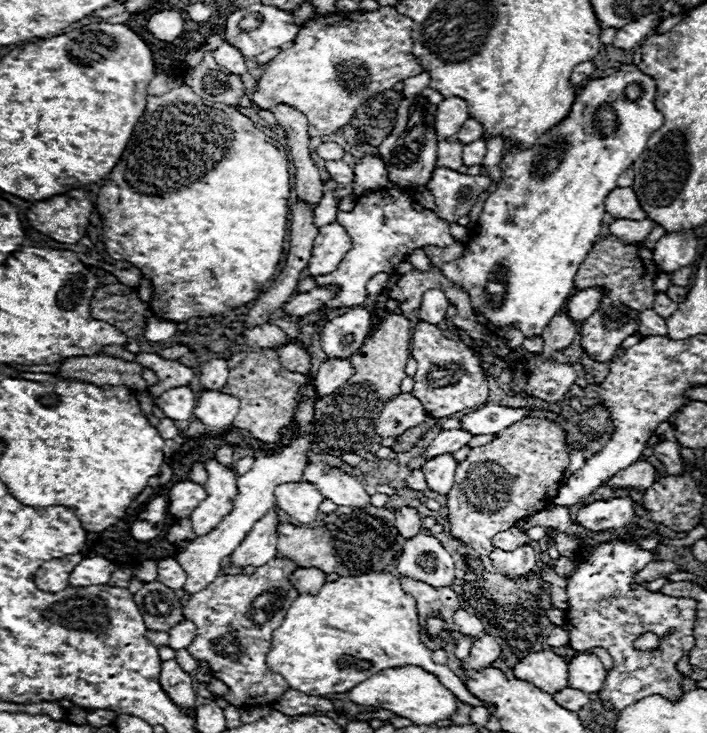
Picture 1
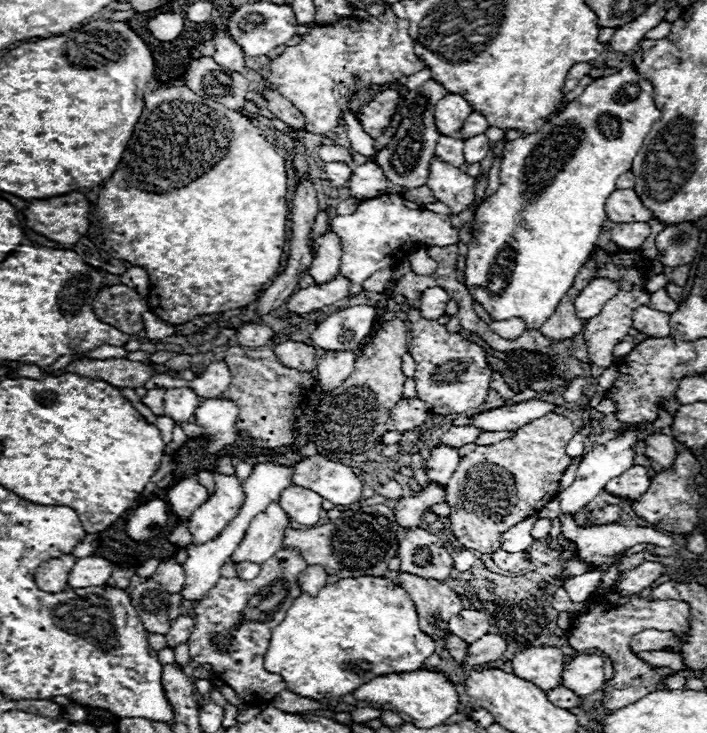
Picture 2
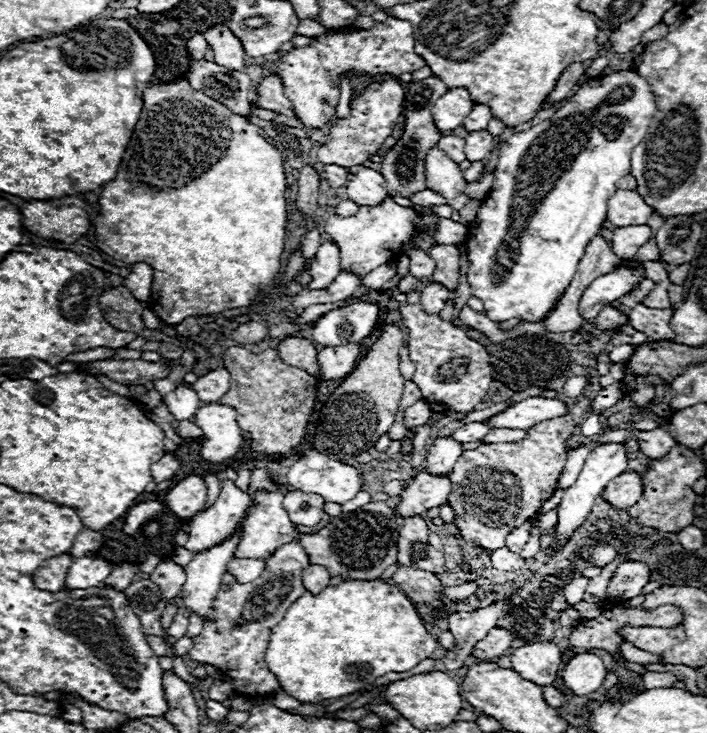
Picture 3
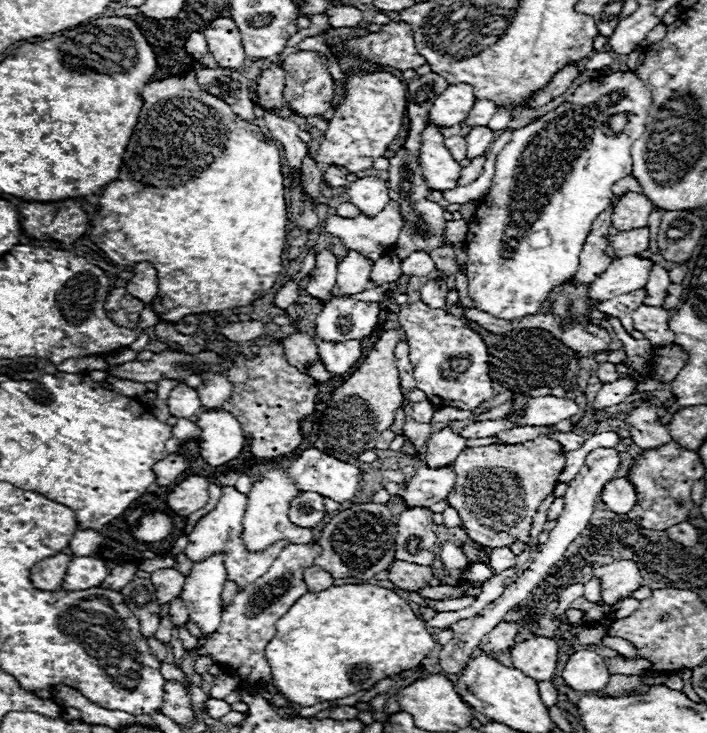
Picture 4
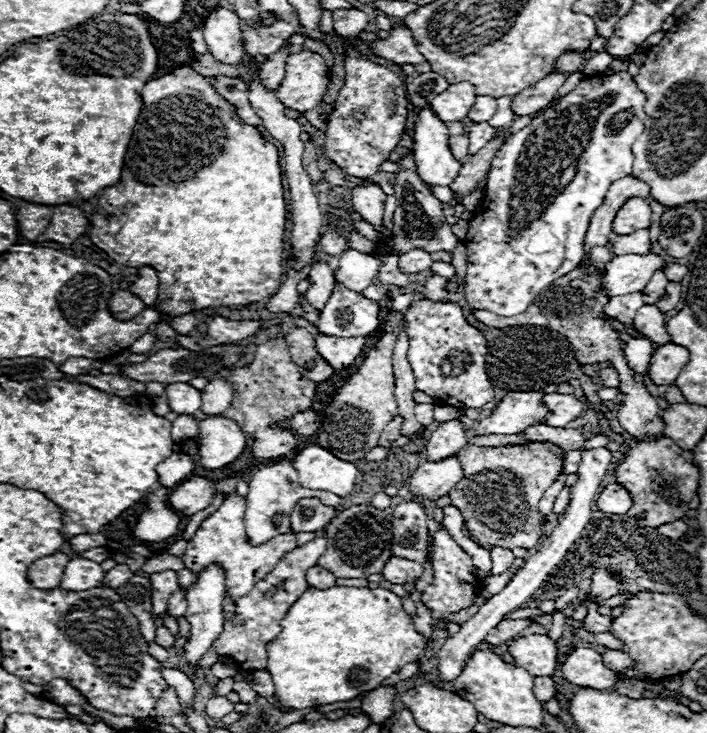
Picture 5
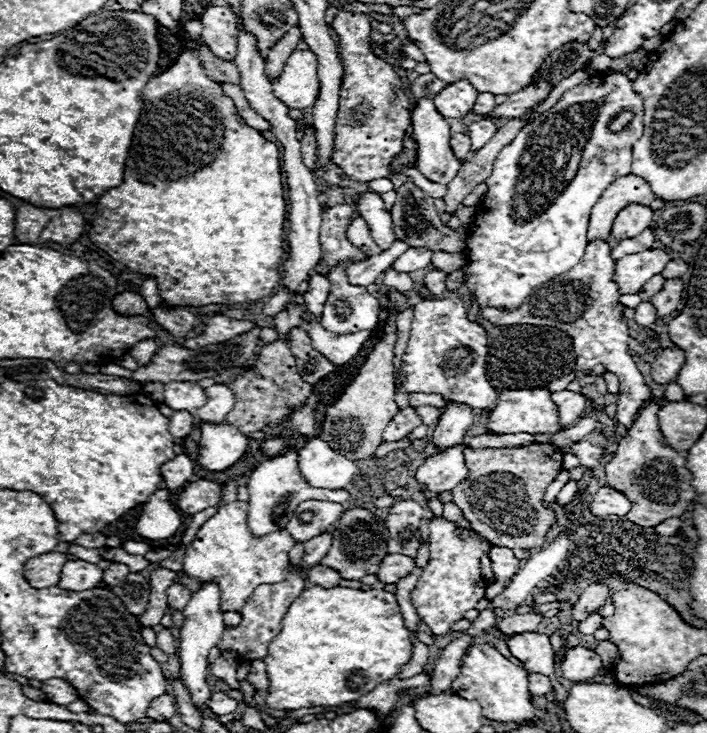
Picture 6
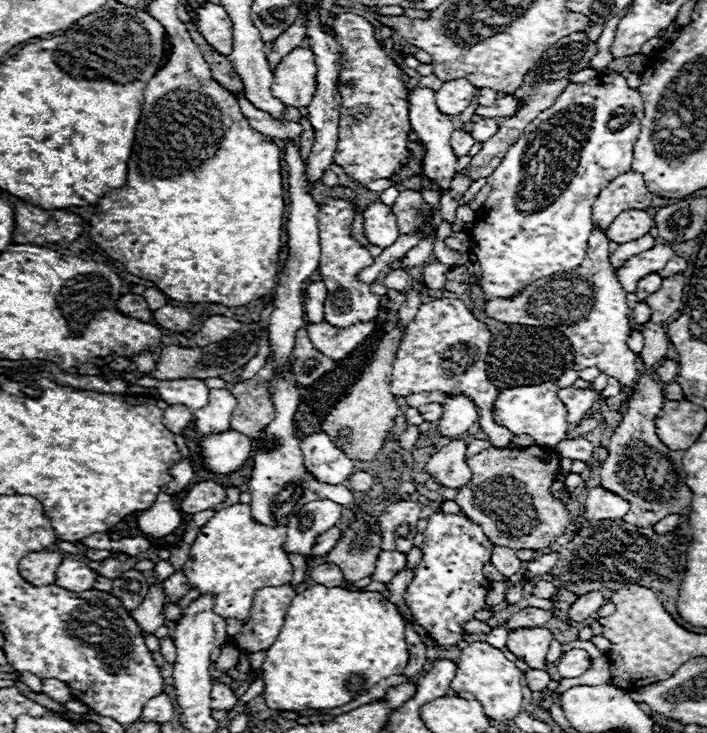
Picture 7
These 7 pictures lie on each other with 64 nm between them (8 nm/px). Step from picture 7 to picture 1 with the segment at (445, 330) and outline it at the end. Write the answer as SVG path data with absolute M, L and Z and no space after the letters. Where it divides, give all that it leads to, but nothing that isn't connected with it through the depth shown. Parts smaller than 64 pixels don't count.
M418 320L412 334L410 356L418 362L412 394L422 402L432 418L448 418L462 410L474 410L488 398L488 378L482 368L480 354L468 348L462 340L450 340L436 324Z

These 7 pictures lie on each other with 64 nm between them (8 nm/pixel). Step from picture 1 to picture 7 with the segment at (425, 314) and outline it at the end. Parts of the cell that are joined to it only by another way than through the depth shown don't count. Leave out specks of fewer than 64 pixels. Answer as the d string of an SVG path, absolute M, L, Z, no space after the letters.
M430 262L430 264L426 264L424 272L422 272L426 288L442 290L444 282L446 282L446 272L448 272L448 268L442 262Z

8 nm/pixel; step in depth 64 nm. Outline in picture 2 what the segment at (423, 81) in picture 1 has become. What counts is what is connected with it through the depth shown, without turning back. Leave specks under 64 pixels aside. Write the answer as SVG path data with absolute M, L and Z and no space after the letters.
M424 68L424 70L420 70L420 72L416 72L416 74L412 74L412 76L408 76L408 82L406 82L406 88L408 90L416 90L418 86L422 86L426 80L430 80L432 76L430 76L430 70L428 68Z

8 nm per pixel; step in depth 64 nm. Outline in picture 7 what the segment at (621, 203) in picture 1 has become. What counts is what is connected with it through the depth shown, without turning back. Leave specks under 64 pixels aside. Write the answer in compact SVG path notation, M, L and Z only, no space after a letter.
M628 210L620 214L606 230L606 236L610 242L632 242L648 234L648 230L654 226L654 220L648 212L644 210Z

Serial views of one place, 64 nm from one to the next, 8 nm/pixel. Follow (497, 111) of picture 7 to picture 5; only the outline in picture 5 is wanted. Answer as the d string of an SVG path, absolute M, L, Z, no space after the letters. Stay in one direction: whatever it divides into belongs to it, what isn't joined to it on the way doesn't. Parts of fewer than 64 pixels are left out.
M552 74L548 78L542 78L536 82L536 86L530 86L528 90L522 90L512 98L512 112L516 116L528 116L540 108L544 108L556 94L556 90L564 84L568 76L566 74Z

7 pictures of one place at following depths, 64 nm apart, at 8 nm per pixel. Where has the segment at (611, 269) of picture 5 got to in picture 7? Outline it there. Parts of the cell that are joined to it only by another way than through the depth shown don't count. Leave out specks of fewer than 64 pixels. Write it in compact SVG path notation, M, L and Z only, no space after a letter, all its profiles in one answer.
M656 244L654 248L624 262L624 266L618 270L618 282L622 284L624 292L628 294L636 292L638 280L644 278L646 274L658 272L660 268L664 268L672 256L674 256L674 250L670 244Z

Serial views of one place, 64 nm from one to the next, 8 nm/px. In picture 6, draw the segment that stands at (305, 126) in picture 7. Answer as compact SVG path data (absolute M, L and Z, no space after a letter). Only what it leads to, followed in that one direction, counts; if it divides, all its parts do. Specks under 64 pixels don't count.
M306 126L302 132L302 162L314 172L316 170L316 138L314 138L314 128Z

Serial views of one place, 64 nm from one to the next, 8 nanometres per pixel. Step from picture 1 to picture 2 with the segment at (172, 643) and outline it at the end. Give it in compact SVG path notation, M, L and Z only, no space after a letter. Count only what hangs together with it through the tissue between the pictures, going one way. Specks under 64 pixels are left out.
M186 614L178 616L178 618L170 624L170 630L168 630L168 636L166 636L168 646L174 648L174 646L186 642L186 640L190 638L192 630L194 630L194 622L192 622L192 618L186 616Z

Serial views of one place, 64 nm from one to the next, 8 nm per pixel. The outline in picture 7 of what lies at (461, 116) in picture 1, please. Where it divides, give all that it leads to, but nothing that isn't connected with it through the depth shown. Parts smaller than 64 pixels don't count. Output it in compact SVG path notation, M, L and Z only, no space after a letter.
M468 78L448 80L440 90L436 90L436 106L442 114L460 114L470 106L474 92L476 88Z

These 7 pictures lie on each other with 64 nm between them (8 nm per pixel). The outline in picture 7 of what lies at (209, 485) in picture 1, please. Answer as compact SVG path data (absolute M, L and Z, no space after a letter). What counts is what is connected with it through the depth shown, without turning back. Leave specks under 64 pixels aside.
M248 504L228 506L204 524L196 542L190 546L190 558L182 566L188 584L200 594L214 596L216 614L246 624L256 590L264 586L282 586L292 580L292 564L282 550L284 538L286 526L270 528L254 522Z

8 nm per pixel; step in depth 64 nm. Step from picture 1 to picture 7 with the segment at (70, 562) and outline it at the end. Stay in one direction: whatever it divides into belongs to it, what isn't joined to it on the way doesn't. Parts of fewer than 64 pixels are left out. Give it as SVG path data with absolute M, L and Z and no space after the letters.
M30 552L20 560L20 574L34 586L48 586L54 584L60 562L60 552Z

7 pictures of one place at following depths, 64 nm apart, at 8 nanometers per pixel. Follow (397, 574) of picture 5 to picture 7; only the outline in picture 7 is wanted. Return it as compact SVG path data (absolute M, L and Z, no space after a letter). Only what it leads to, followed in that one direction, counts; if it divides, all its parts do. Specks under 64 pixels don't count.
M382 550L378 554L378 560L376 560L376 572L372 574L372 580L376 582L384 582L388 584L392 580L392 576L406 568L406 556L400 554L400 552L388 552L388 550Z

